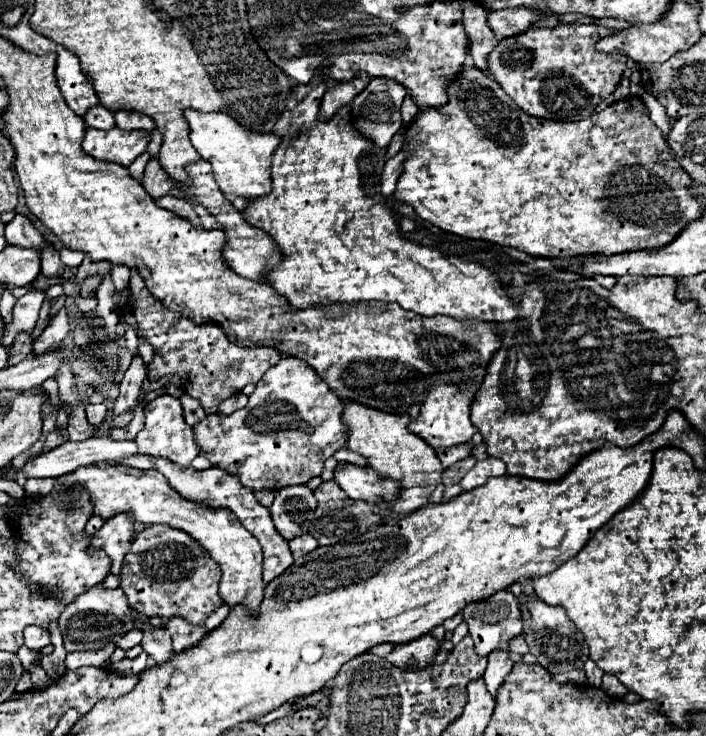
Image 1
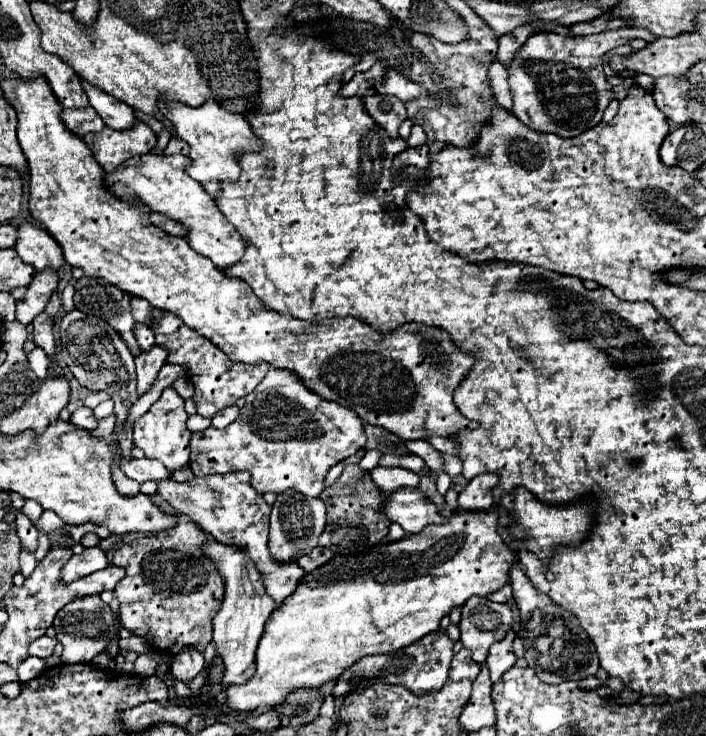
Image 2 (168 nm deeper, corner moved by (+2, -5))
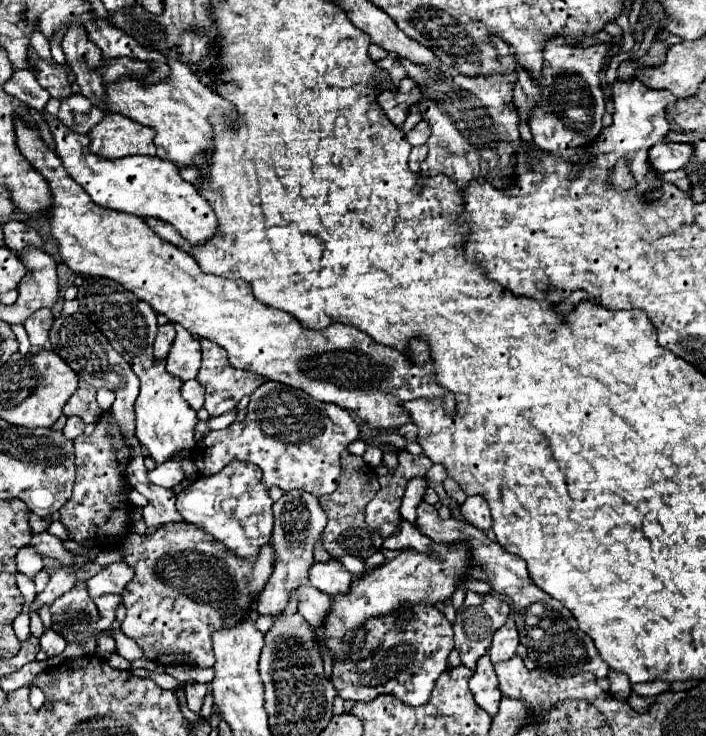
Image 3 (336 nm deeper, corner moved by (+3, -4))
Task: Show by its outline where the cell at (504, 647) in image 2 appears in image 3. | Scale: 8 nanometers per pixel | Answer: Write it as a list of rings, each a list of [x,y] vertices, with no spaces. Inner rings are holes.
[[[508,620],[500,630],[496,630],[496,636],[492,636],[492,648],[490,648],[490,660],[492,664],[500,664],[516,656],[518,646],[518,630],[514,620]]]

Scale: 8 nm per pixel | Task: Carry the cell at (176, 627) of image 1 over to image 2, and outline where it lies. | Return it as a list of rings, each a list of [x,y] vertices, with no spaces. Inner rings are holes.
[[[183,649],[171,659],[171,673],[179,681],[189,683],[203,671],[203,665],[205,665],[205,659],[197,649]]]

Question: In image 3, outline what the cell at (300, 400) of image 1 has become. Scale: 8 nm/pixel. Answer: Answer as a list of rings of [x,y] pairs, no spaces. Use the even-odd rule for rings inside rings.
[[[266,380],[250,394],[246,410],[248,414],[242,422],[232,422],[224,430],[208,432],[202,440],[196,442],[196,448],[192,450],[192,460],[196,462],[200,476],[212,476],[232,460],[244,460],[256,464],[262,470],[262,484],[266,484],[268,488],[272,486],[280,486],[282,490],[302,488],[318,498],[324,494],[332,494],[336,490],[340,478],[340,454],[348,450],[350,442],[360,438],[360,428],[348,410],[336,408],[336,404],[312,400],[306,392],[270,380]]]

